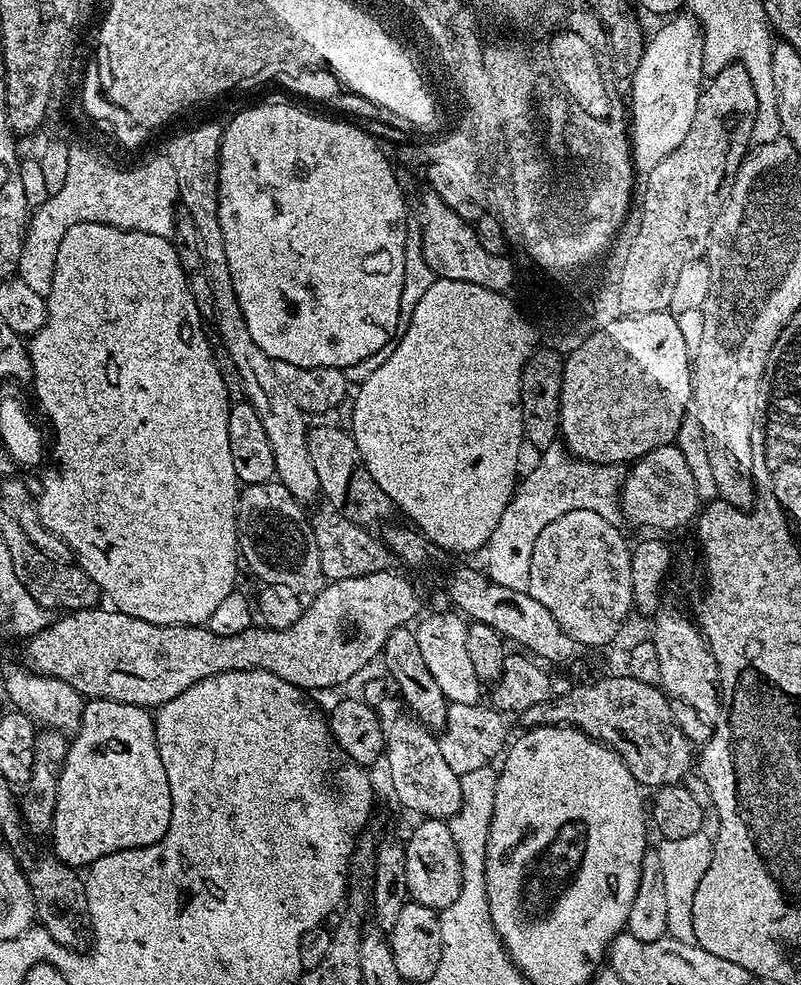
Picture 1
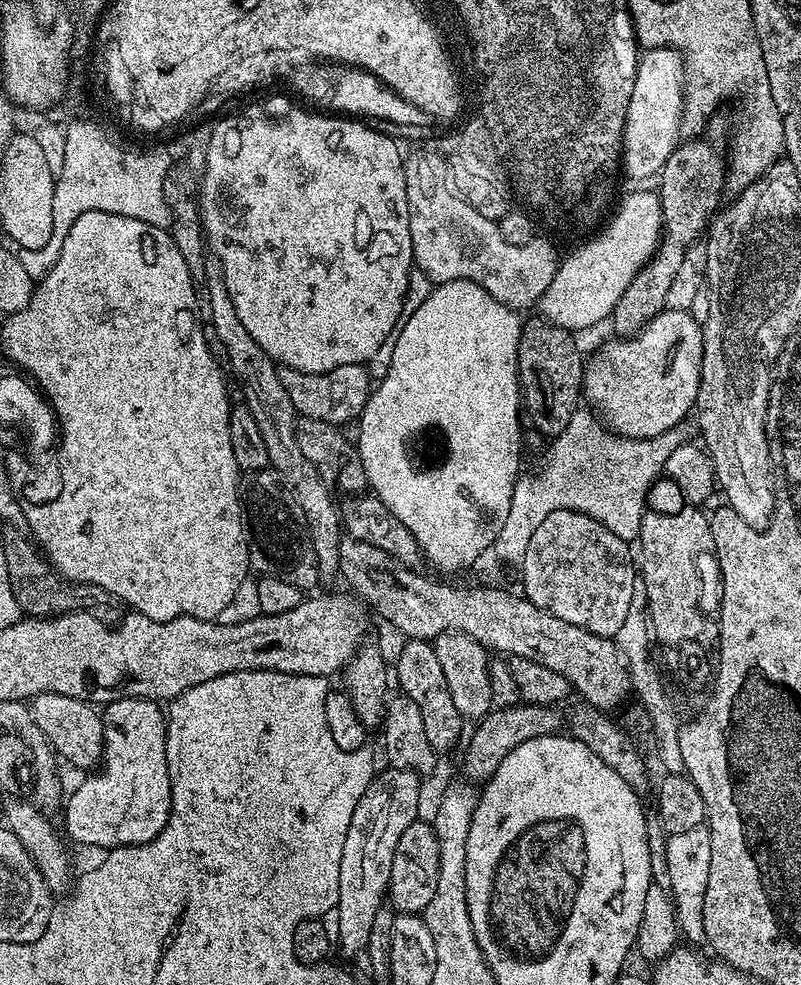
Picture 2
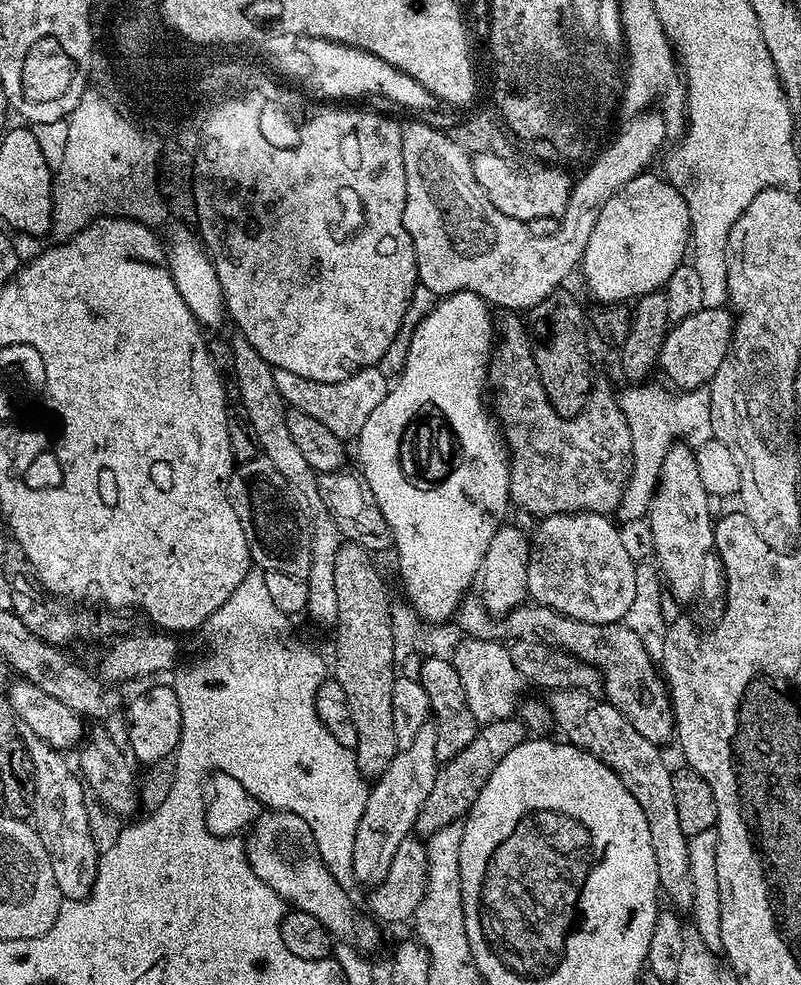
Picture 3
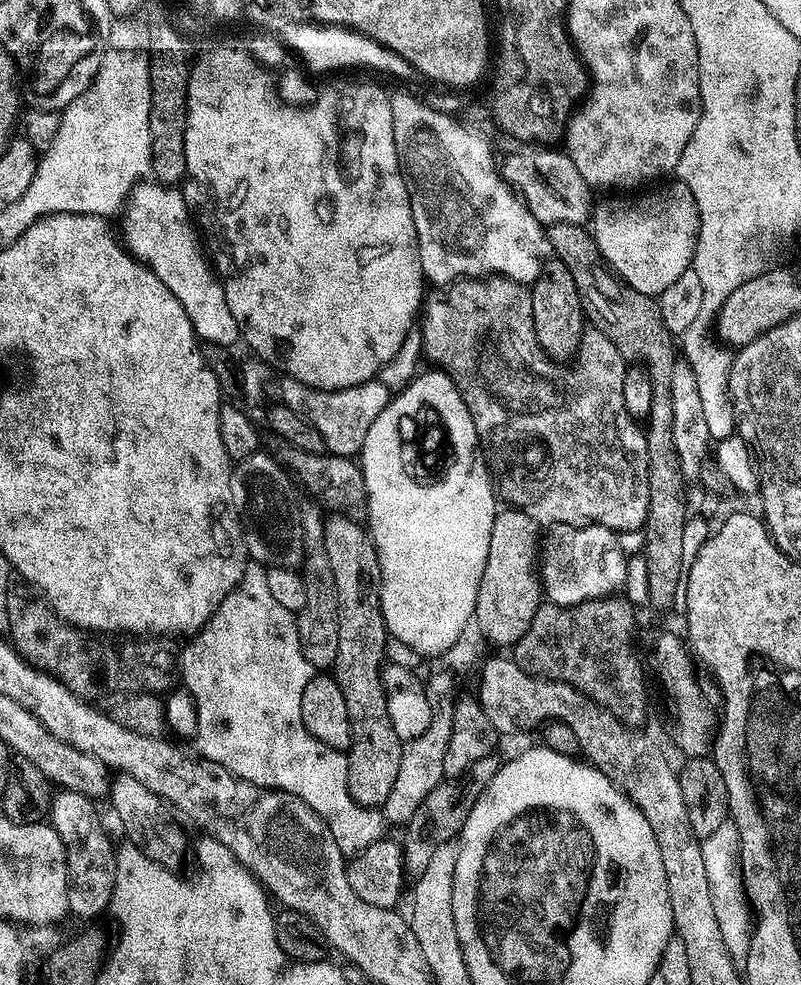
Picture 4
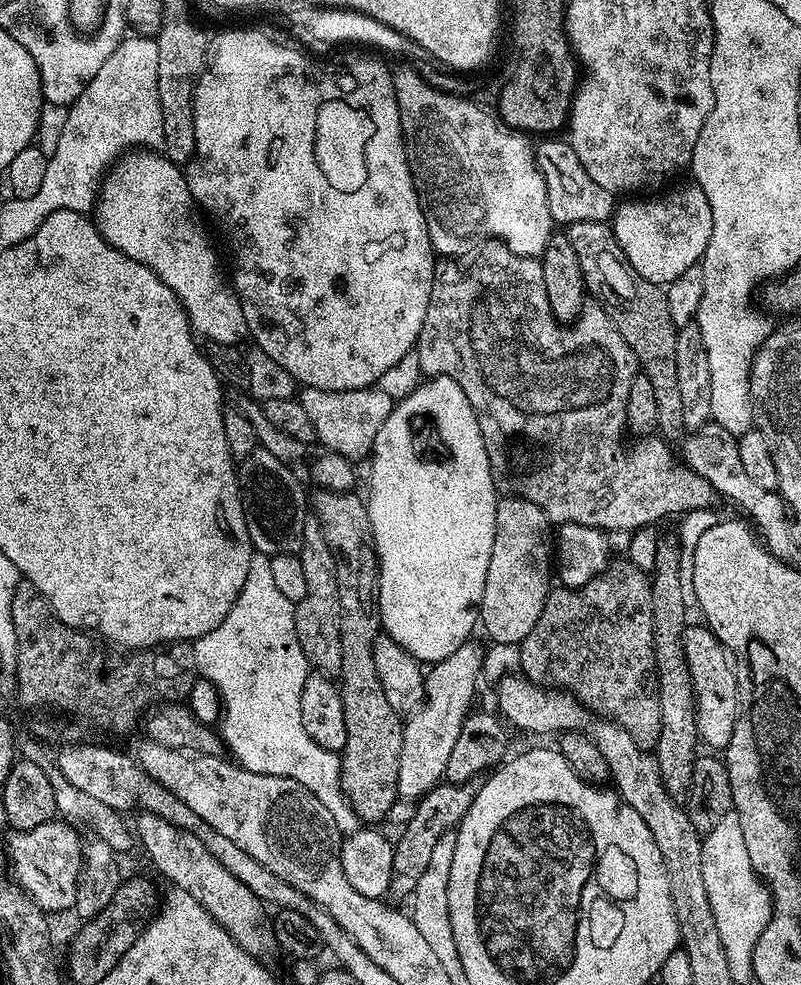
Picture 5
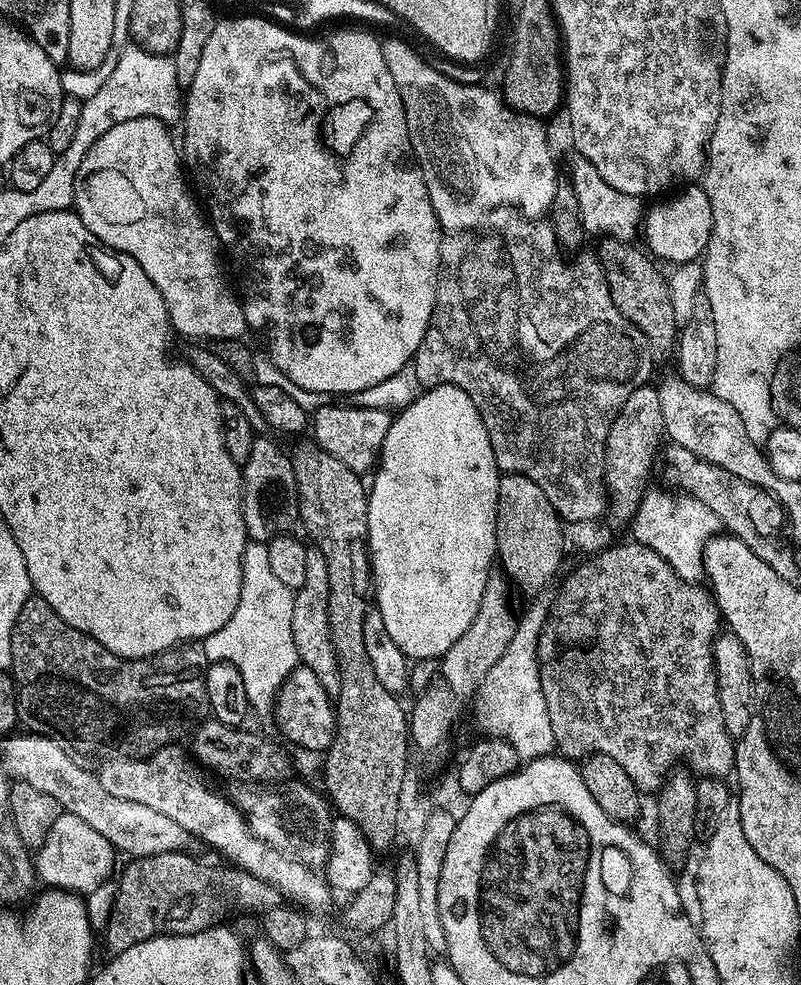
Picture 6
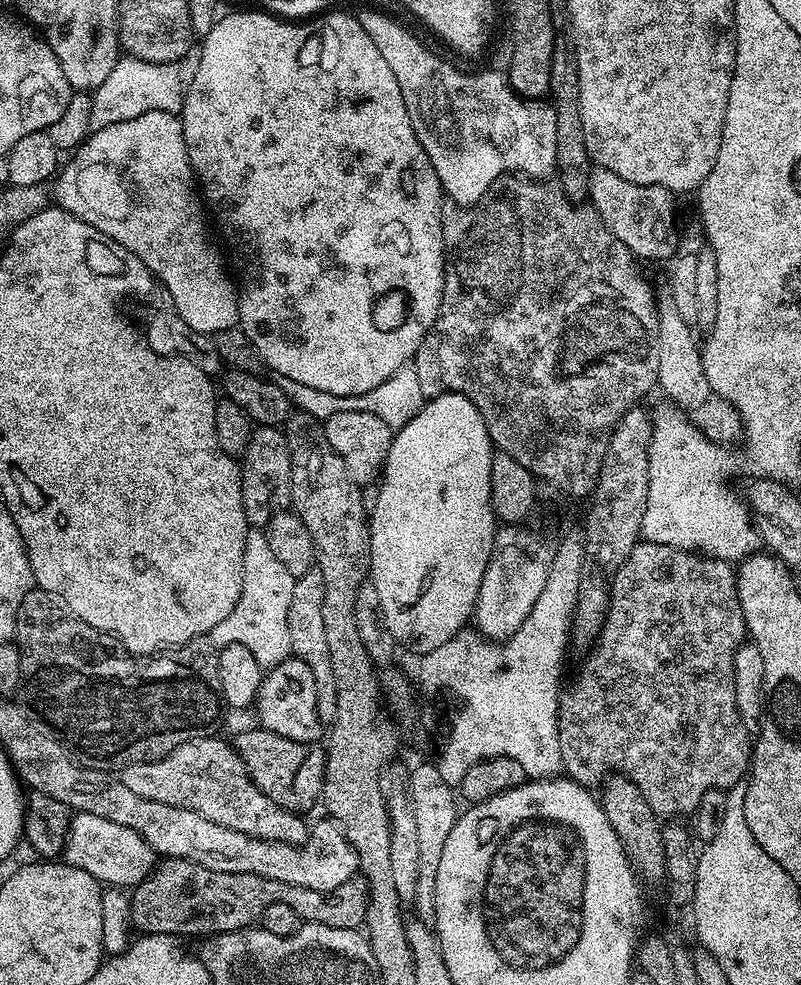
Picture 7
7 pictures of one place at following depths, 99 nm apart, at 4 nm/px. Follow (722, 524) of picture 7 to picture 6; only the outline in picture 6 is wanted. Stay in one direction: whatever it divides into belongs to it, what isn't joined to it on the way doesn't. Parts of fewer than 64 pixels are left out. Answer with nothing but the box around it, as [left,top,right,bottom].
[643,491,722,582]

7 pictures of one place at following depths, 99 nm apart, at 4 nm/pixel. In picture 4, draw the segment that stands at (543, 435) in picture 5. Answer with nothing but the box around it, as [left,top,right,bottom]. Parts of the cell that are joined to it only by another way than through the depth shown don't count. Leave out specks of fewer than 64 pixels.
[422,277,648,534]

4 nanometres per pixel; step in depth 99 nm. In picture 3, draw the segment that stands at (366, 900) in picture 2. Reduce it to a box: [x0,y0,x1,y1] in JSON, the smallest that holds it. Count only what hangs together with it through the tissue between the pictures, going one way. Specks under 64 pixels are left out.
[350,724,438,886]

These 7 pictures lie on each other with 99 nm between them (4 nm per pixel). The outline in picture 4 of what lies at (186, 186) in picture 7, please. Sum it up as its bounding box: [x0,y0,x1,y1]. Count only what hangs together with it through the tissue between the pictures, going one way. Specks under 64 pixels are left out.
[123,182,242,345]

